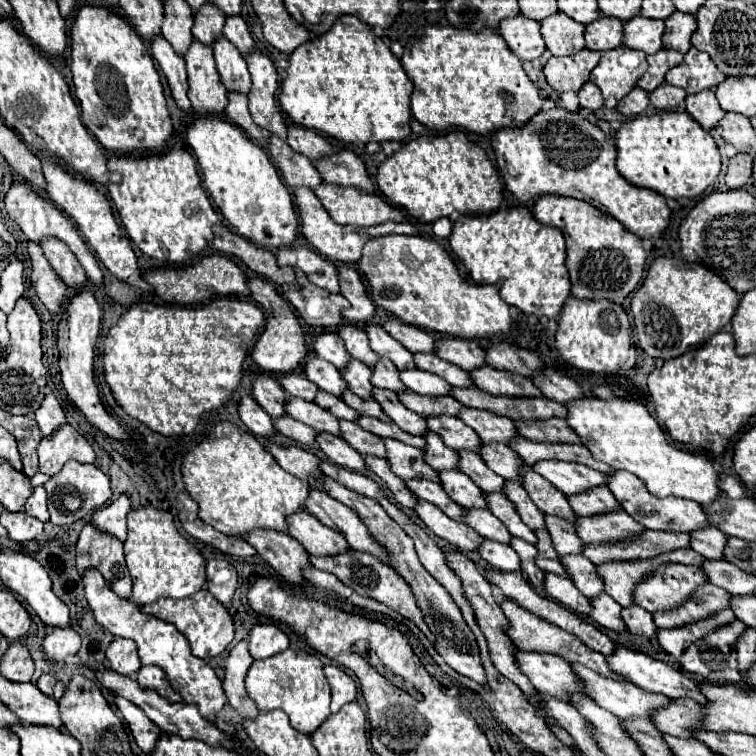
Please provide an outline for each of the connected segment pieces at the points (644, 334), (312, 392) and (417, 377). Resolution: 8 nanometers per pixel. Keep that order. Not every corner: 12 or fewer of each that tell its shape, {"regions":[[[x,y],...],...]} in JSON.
{"regions":[[[657,257],[631,301],[639,347],[673,359],[721,331],[739,295]],[[301,373],[279,379],[287,395],[313,401],[319,387]],[[403,369],[401,381],[419,395],[443,397],[451,385],[421,369]]]}

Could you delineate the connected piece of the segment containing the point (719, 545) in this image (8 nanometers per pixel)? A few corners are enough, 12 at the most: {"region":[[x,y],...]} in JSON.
{"region":[[715,527],[691,533],[691,547],[707,559],[725,559],[727,535]]}

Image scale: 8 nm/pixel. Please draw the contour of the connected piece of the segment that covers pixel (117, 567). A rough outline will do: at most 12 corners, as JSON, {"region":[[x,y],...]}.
{"region":[[87,523],[77,541],[77,569],[97,567],[129,599],[123,543]]}

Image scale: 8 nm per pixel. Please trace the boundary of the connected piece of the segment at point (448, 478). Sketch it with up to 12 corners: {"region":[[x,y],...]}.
{"region":[[439,471],[447,495],[487,509],[485,493],[461,471]]}

